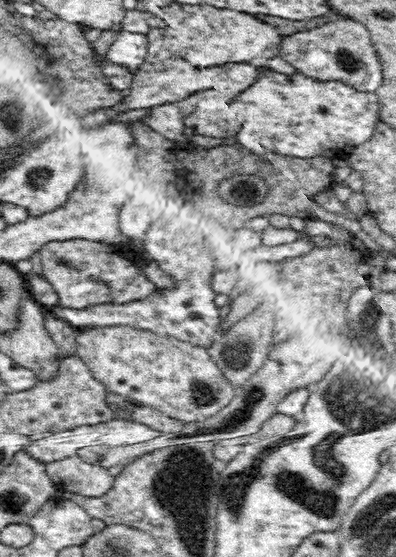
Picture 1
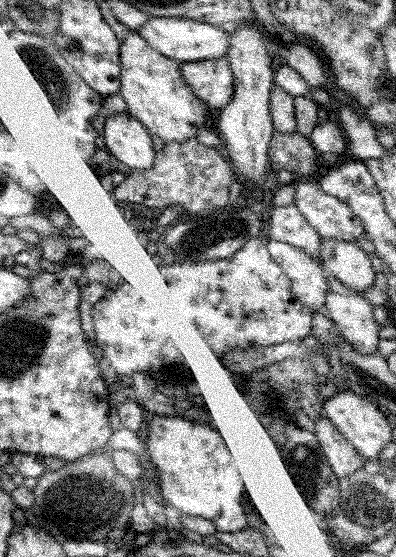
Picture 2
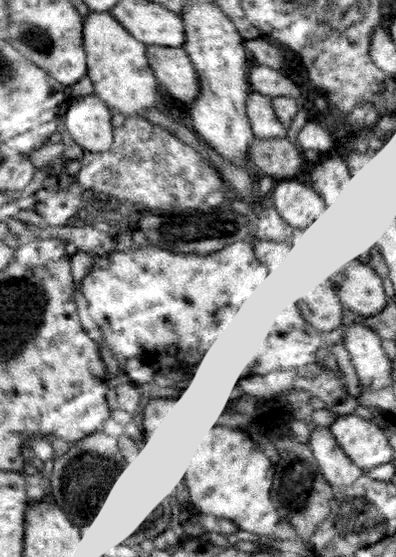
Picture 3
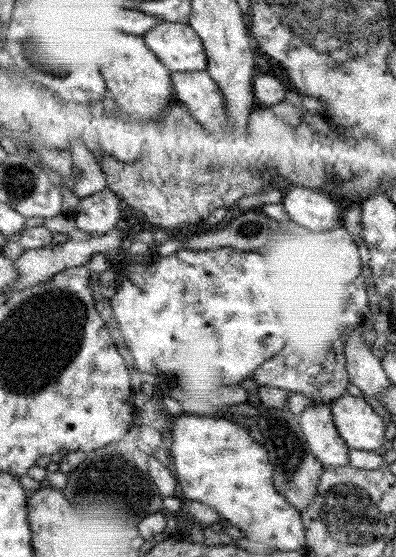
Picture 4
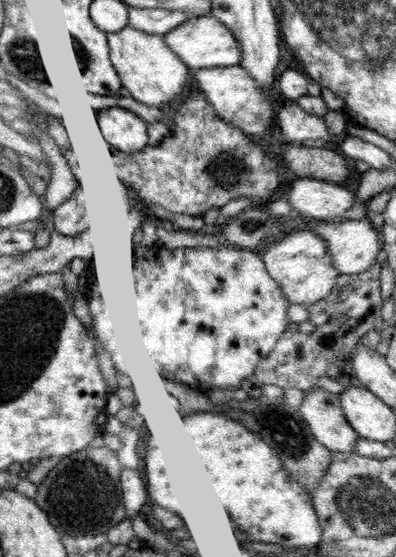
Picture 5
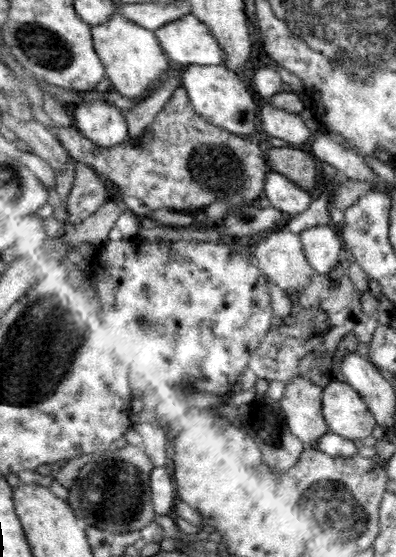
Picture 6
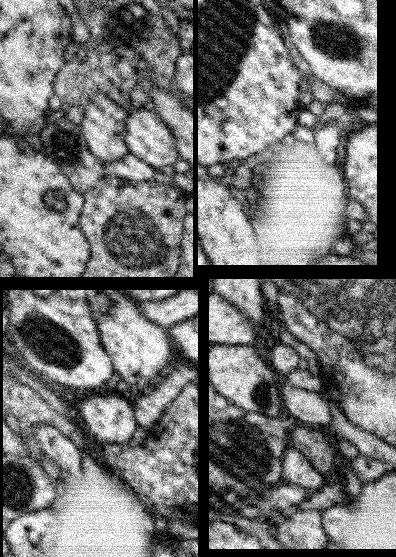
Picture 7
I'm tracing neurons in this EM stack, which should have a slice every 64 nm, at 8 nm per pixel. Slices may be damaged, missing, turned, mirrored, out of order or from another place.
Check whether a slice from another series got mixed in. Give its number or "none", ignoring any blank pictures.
1

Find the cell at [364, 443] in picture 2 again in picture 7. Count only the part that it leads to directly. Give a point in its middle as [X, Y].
[147, 139]

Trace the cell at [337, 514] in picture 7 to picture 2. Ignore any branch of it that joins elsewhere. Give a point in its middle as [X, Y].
[346, 262]

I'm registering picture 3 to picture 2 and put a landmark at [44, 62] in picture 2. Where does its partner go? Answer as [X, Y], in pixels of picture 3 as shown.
[3, 57]

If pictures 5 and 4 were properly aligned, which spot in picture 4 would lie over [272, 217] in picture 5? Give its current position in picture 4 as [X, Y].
[272, 221]

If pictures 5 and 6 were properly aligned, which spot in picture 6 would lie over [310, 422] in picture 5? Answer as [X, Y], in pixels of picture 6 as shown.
[290, 418]

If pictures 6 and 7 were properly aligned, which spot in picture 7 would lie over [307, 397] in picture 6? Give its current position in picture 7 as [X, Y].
[110, 124]

